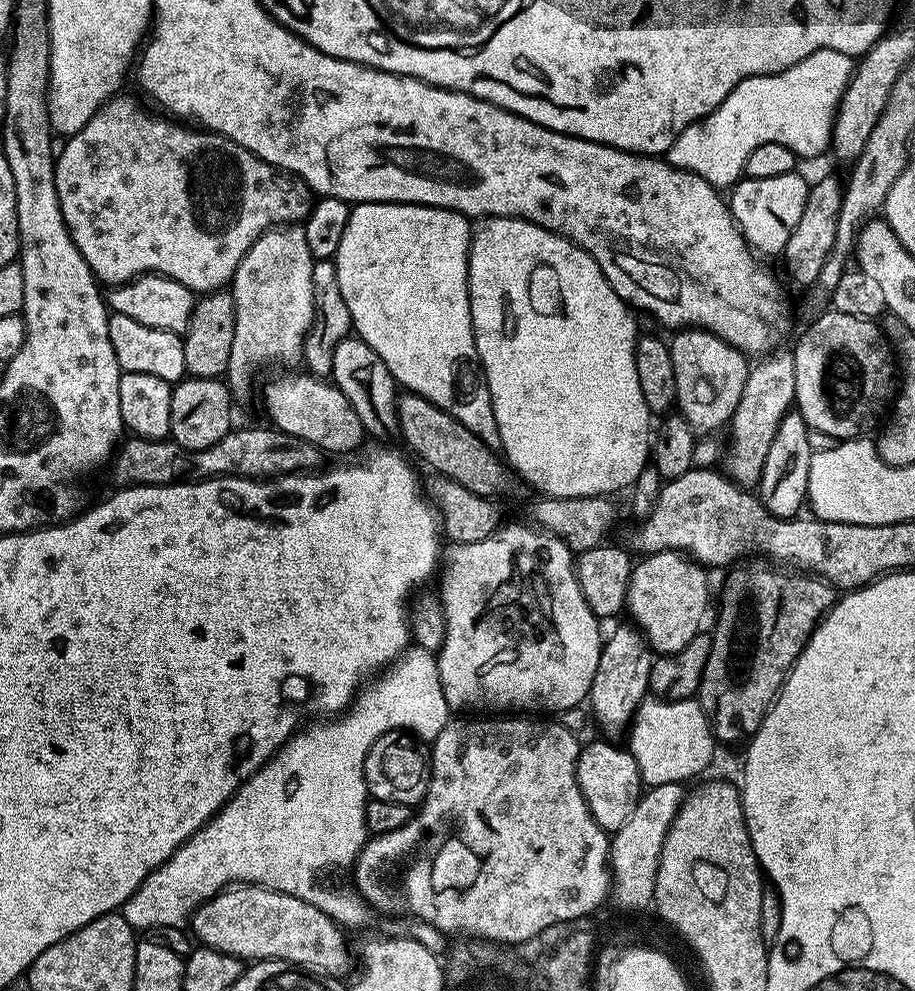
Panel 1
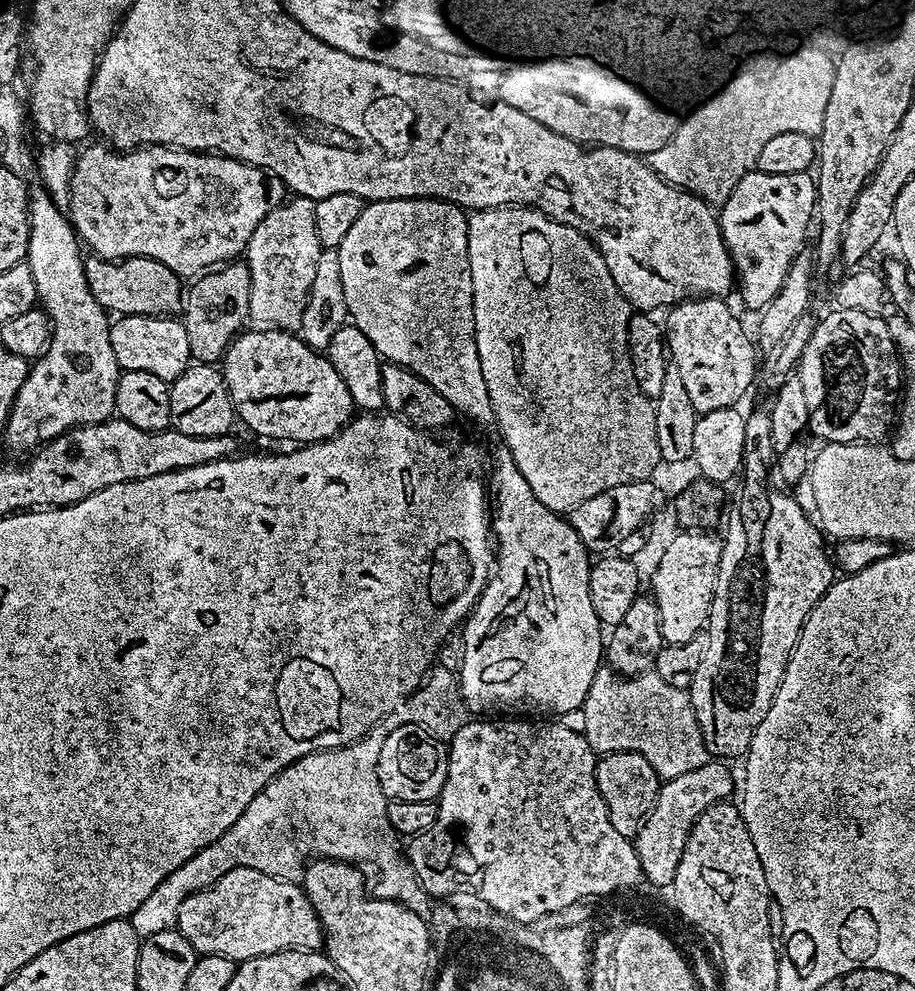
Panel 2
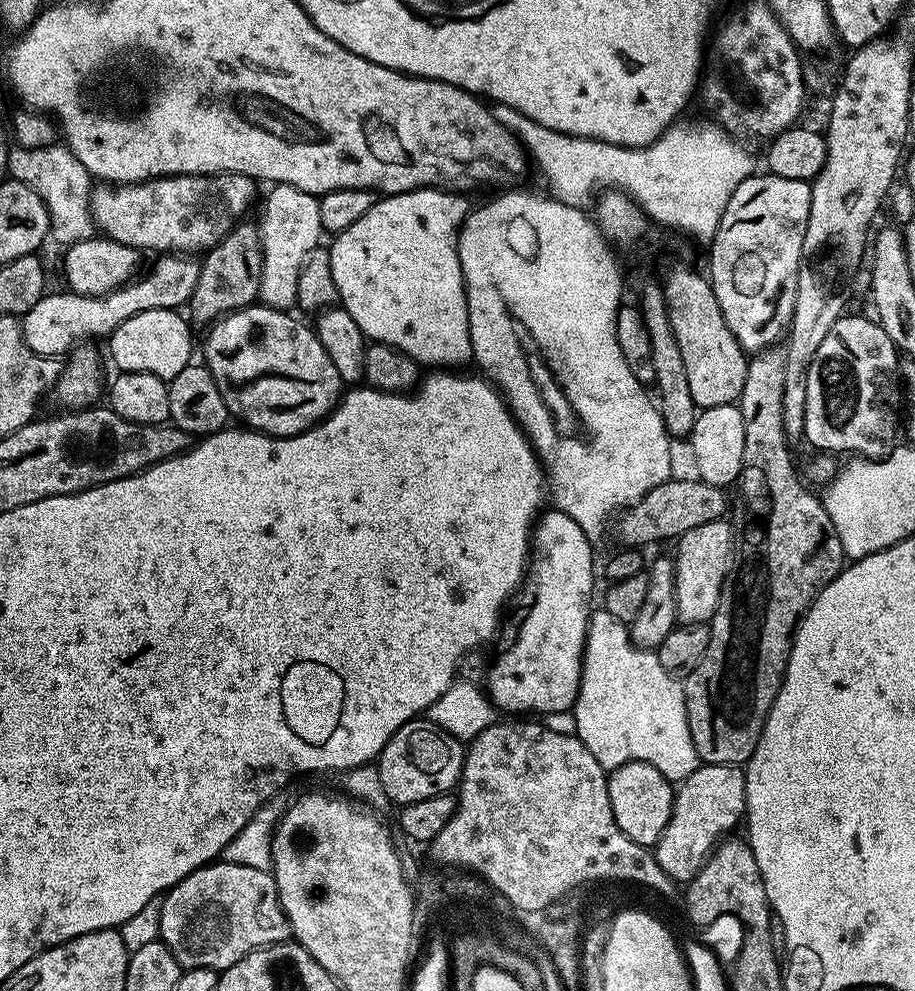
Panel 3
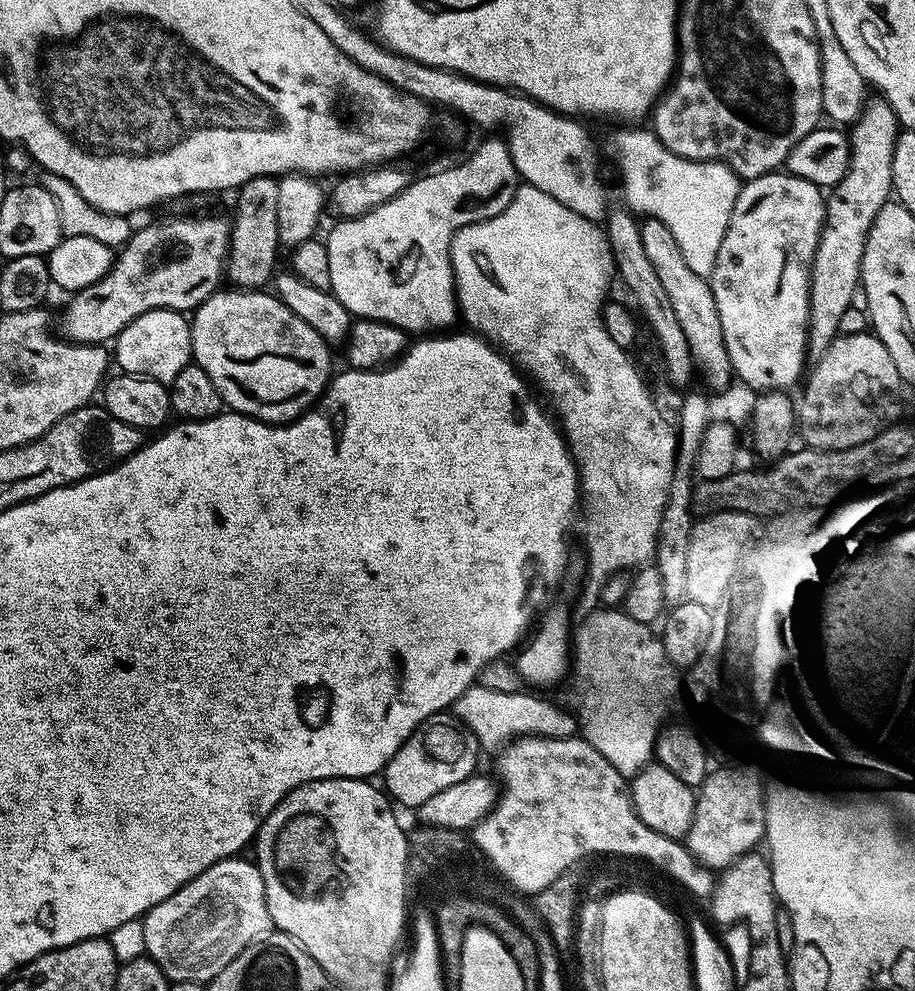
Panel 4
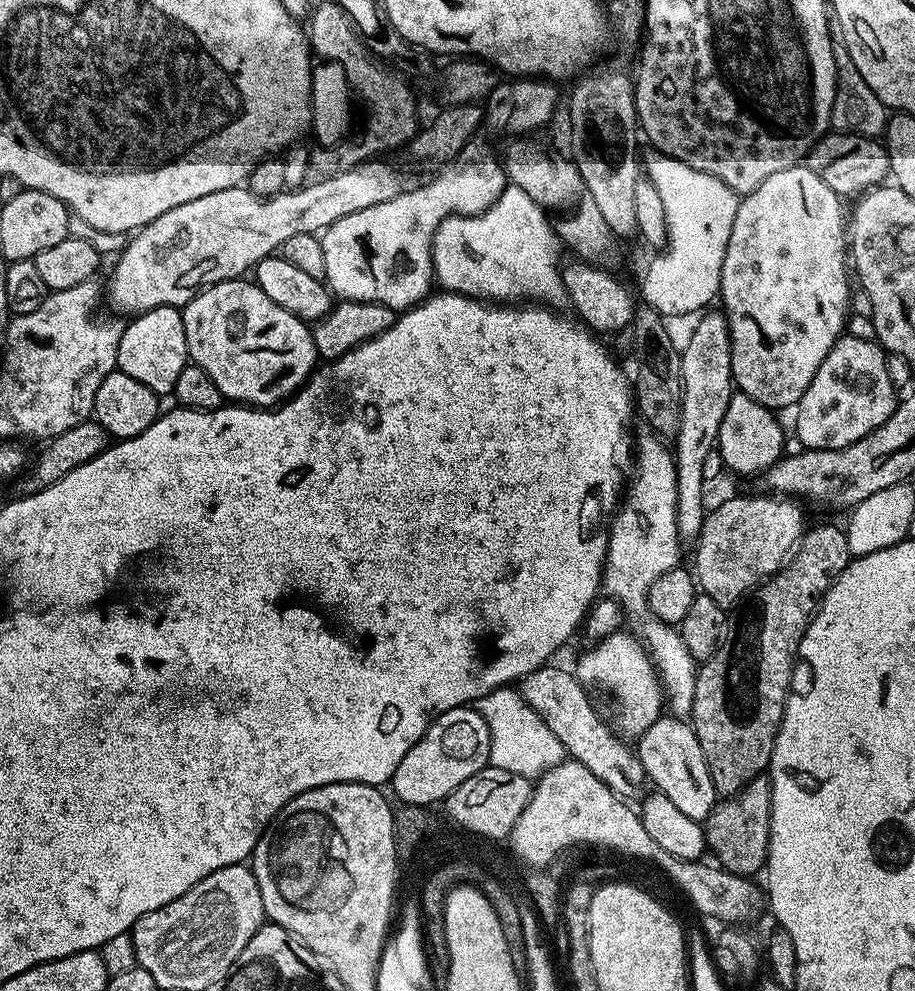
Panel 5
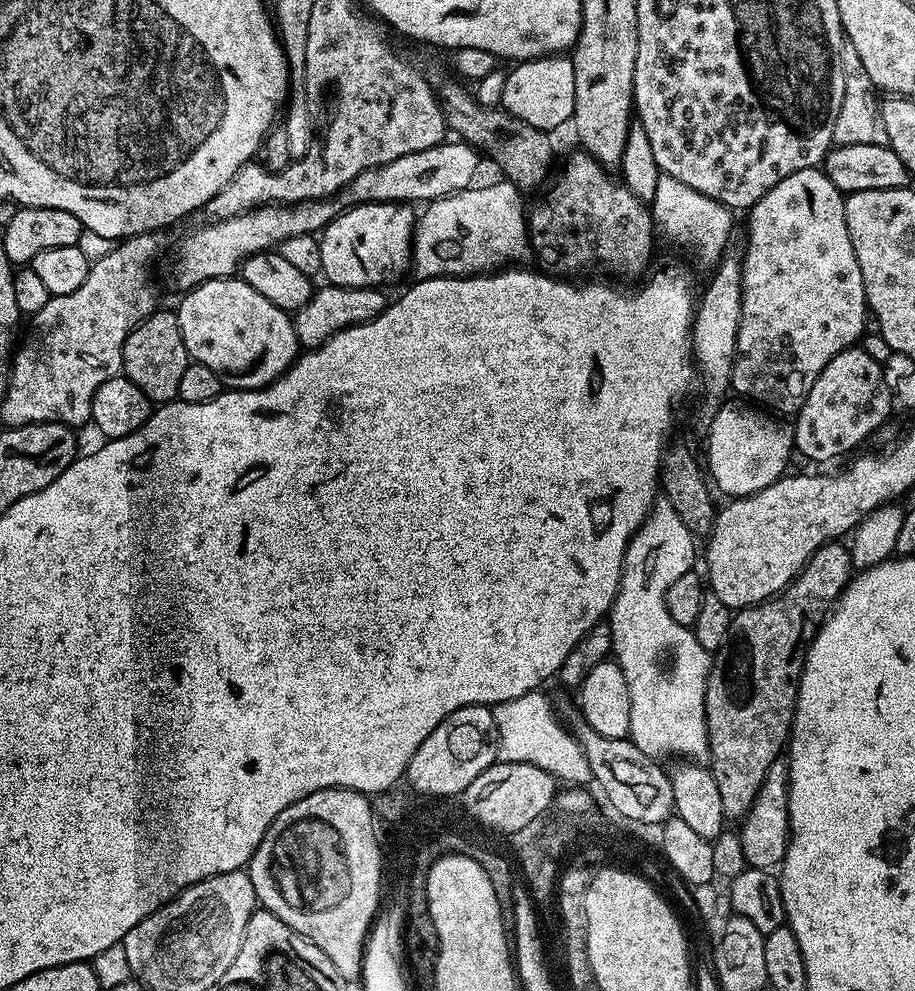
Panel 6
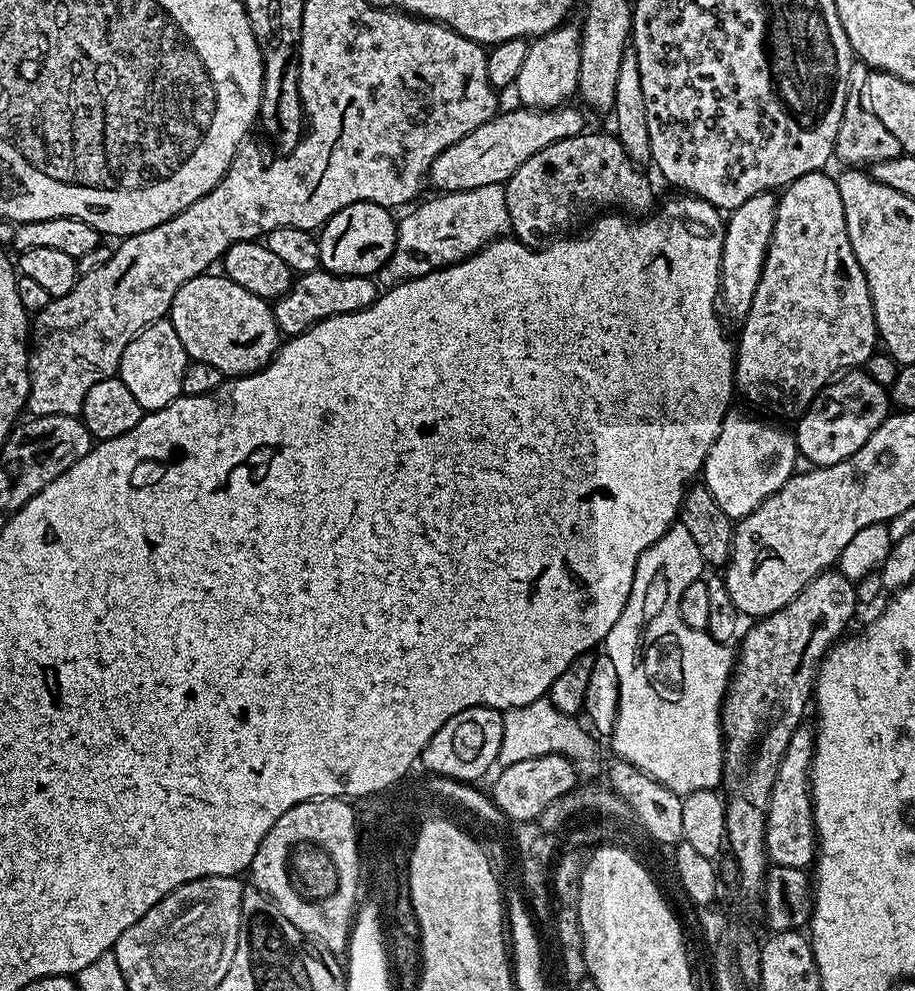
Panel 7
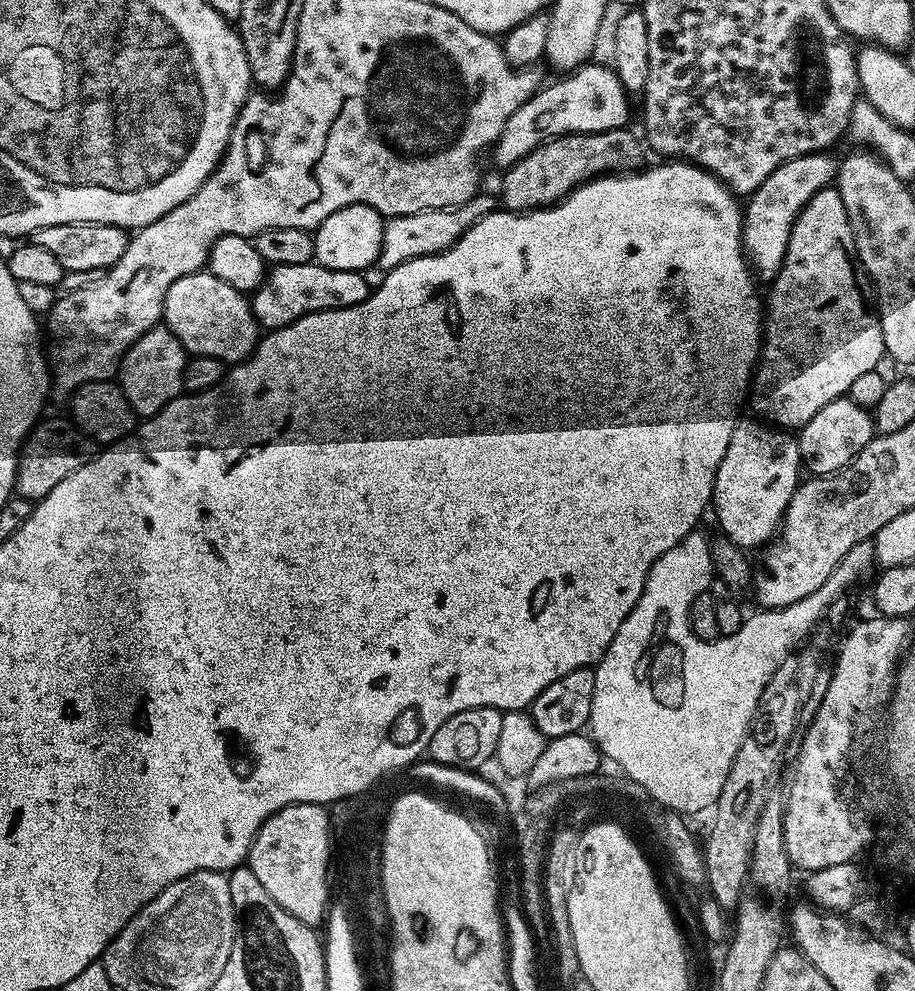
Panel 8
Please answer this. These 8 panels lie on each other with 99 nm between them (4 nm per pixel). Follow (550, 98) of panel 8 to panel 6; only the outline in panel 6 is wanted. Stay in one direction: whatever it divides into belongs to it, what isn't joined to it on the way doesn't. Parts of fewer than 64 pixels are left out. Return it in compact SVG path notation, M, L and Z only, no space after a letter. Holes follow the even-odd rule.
M441 142L430 146L430 150L418 150L418 154L406 154L402 158L394 158L394 162L386 162L386 166L378 166L358 174L354 182L349 184L338 198L326 200L304 200L300 204L264 204L261 208L251 208L249 212L238 214L229 220L212 220L201 228L185 234L180 245L176 248L176 261L172 264L172 276L180 290L196 288L205 284L207 280L222 280L233 275L232 272L241 267L246 258L250 258L259 252L275 249L286 238L294 238L297 234L316 234L328 227L331 220L336 219L341 212L358 204L383 204L385 202L413 202L412 200L424 200L431 202L440 200L443 196L449 196L455 192L461 192L464 188L473 187L476 176L476 167L479 166L481 157L477 149L471 144L455 142L448 144Z

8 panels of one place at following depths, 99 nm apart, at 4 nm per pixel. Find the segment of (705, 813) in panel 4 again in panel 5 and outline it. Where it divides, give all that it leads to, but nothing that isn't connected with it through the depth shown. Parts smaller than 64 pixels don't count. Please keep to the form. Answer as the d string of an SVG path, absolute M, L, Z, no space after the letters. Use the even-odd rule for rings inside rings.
M767 775L756 776L741 792L731 798L724 798L717 803L706 821L706 844L717 856L718 864L726 871L736 875L755 877L755 872L768 863L768 843L770 842L770 820L772 814L772 781Z

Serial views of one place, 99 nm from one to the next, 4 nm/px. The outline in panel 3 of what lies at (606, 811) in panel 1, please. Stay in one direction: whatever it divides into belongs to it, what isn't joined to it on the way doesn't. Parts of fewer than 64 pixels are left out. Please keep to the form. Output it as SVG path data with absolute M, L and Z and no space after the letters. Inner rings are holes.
M644 760L628 761L610 772L608 793L614 818L622 834L645 846L657 844L666 830L666 822L670 822L674 799L673 782L667 780L654 765Z

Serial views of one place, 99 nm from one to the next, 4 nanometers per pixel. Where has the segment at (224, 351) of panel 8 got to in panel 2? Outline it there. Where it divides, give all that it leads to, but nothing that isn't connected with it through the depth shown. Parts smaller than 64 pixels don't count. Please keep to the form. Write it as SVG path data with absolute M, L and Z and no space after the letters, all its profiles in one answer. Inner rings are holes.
M267 326L257 329L257 332L241 331L226 350L222 361L224 381L228 383L239 423L244 423L250 431L260 436L269 436L272 440L296 440L292 442L300 446L337 436L354 419L354 401L346 382L338 370L334 370L327 355L310 347L291 331Z

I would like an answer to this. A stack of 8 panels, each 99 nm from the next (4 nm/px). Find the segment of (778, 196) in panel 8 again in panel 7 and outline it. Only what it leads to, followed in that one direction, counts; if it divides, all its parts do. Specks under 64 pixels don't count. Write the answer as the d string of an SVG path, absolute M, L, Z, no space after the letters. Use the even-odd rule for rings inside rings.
M776 192L754 194L754 198L742 202L742 206L731 209L727 213L724 225L724 241L722 242L718 300L722 305L723 315L729 321L731 321L730 319L736 320L736 322L744 321L746 314L750 314L754 294L758 294L758 282L762 278L762 266L766 262L770 238L774 234L777 199Z

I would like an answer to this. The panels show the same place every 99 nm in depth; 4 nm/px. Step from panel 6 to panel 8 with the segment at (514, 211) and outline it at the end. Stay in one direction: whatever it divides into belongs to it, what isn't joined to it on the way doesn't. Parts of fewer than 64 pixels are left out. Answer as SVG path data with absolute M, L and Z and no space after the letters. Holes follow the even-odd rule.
M478 194L470 202L466 202L457 208L439 208L418 214L387 217L382 234L379 267L382 266L381 269L384 270L397 268L407 260L413 260L419 256L433 256L446 251L475 220L481 220L487 212L493 211L494 200L492 204L491 198L484 195Z

